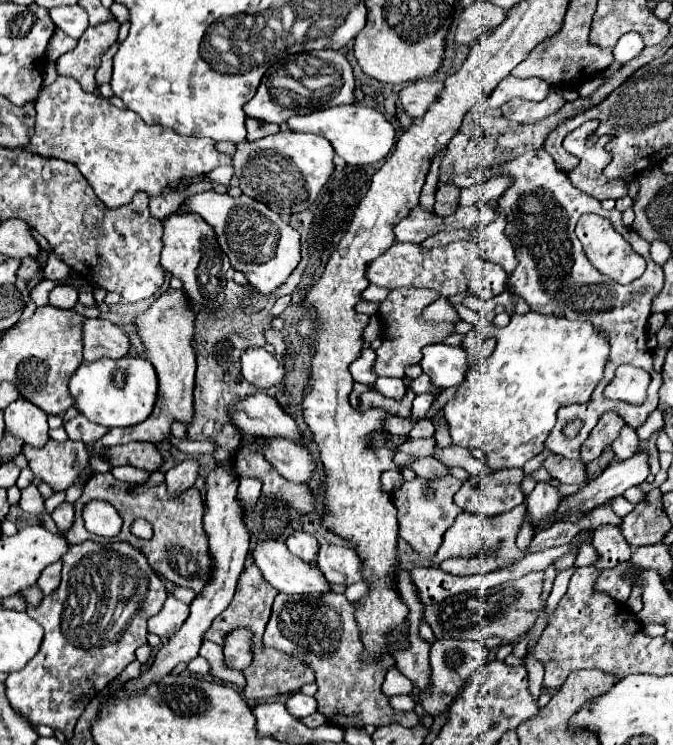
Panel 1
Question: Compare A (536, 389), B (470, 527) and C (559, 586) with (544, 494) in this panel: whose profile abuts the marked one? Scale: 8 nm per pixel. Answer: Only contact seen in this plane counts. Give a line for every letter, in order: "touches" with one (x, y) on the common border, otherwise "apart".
A: apart
B: touches (526, 508)
C: apart

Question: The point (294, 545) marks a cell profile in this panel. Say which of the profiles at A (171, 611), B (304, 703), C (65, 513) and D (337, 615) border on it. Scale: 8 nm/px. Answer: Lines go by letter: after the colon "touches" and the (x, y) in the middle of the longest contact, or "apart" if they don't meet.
A: apart
B: apart
C: apart
D: apart

